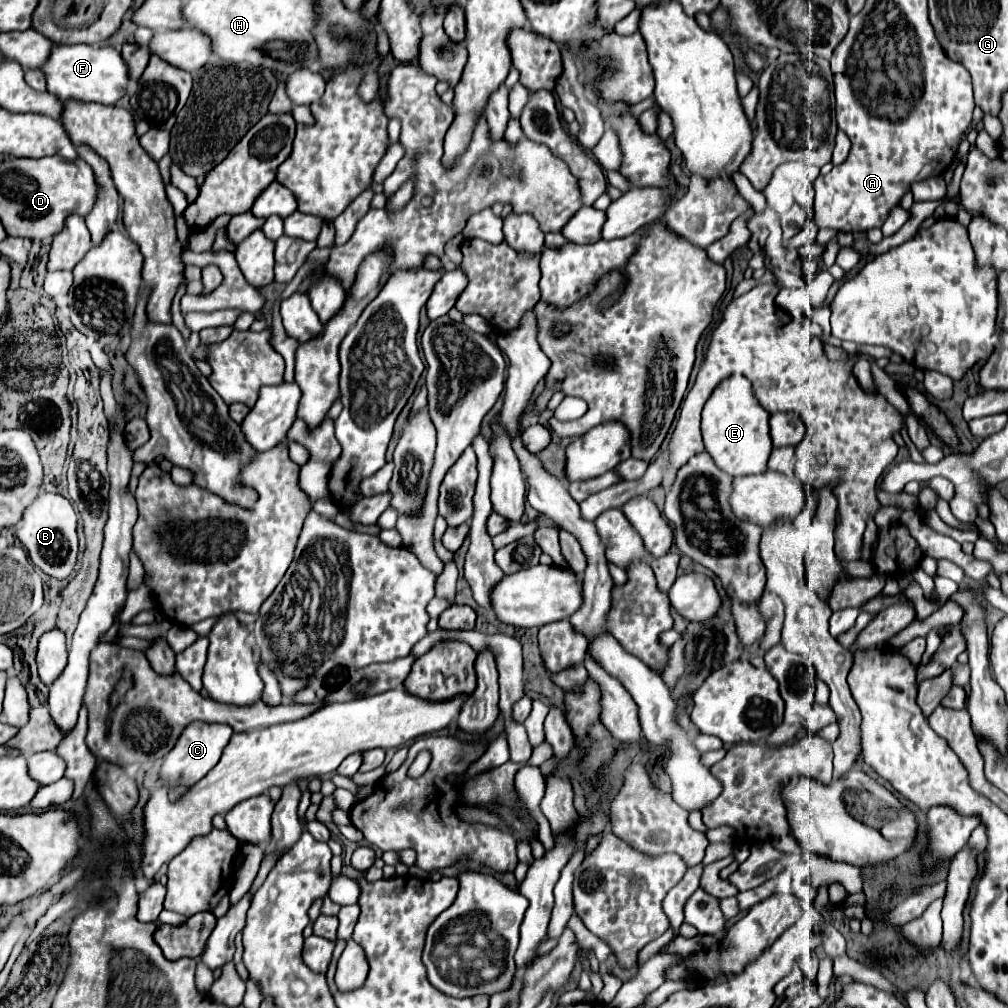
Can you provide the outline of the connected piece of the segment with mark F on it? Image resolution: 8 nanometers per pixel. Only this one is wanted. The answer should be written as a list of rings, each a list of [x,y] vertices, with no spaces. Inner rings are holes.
[[[55,45],[45,61],[45,67],[39,67],[45,73],[49,93],[57,95],[63,101],[77,99],[85,103],[115,105],[127,93],[127,65],[121,53],[109,45]]]

